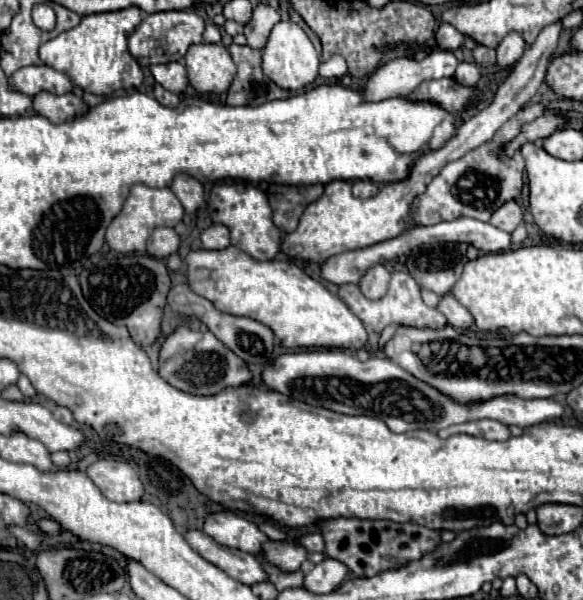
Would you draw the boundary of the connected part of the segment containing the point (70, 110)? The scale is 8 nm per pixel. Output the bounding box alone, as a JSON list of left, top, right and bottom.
[33,92,89,124]

